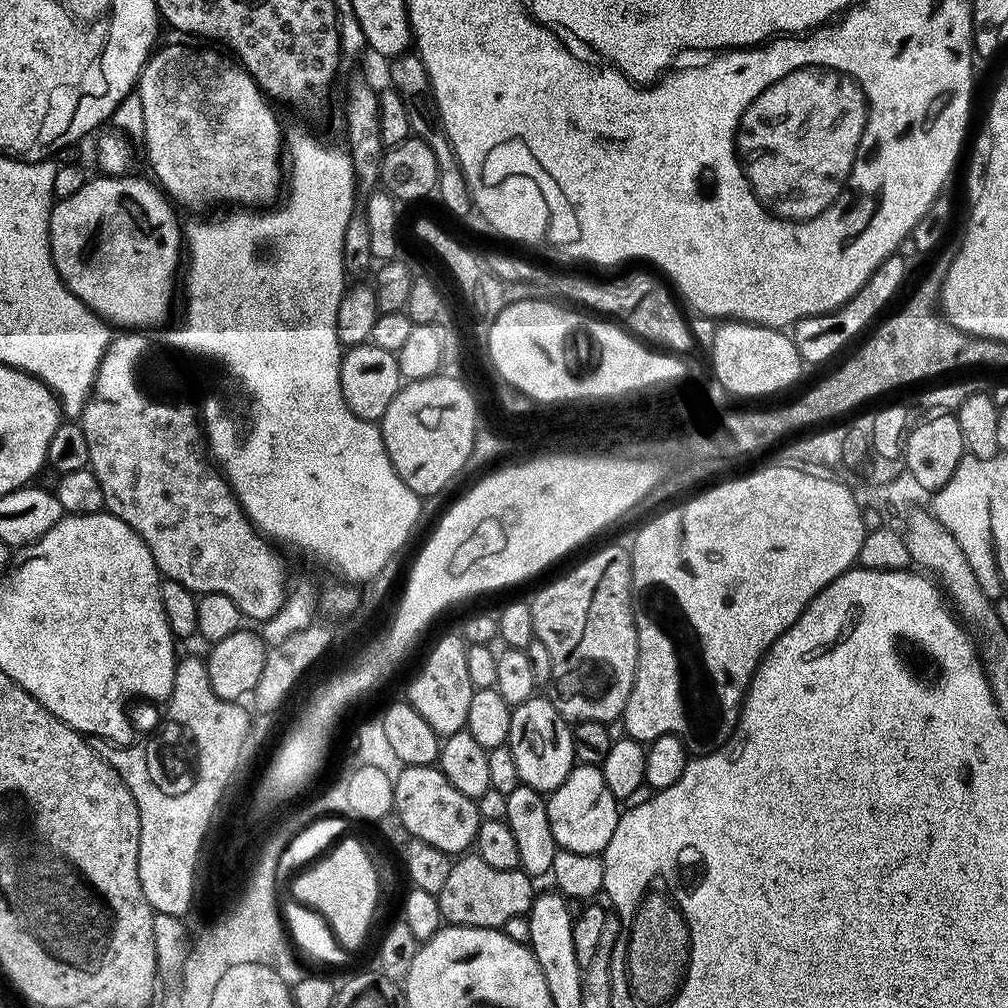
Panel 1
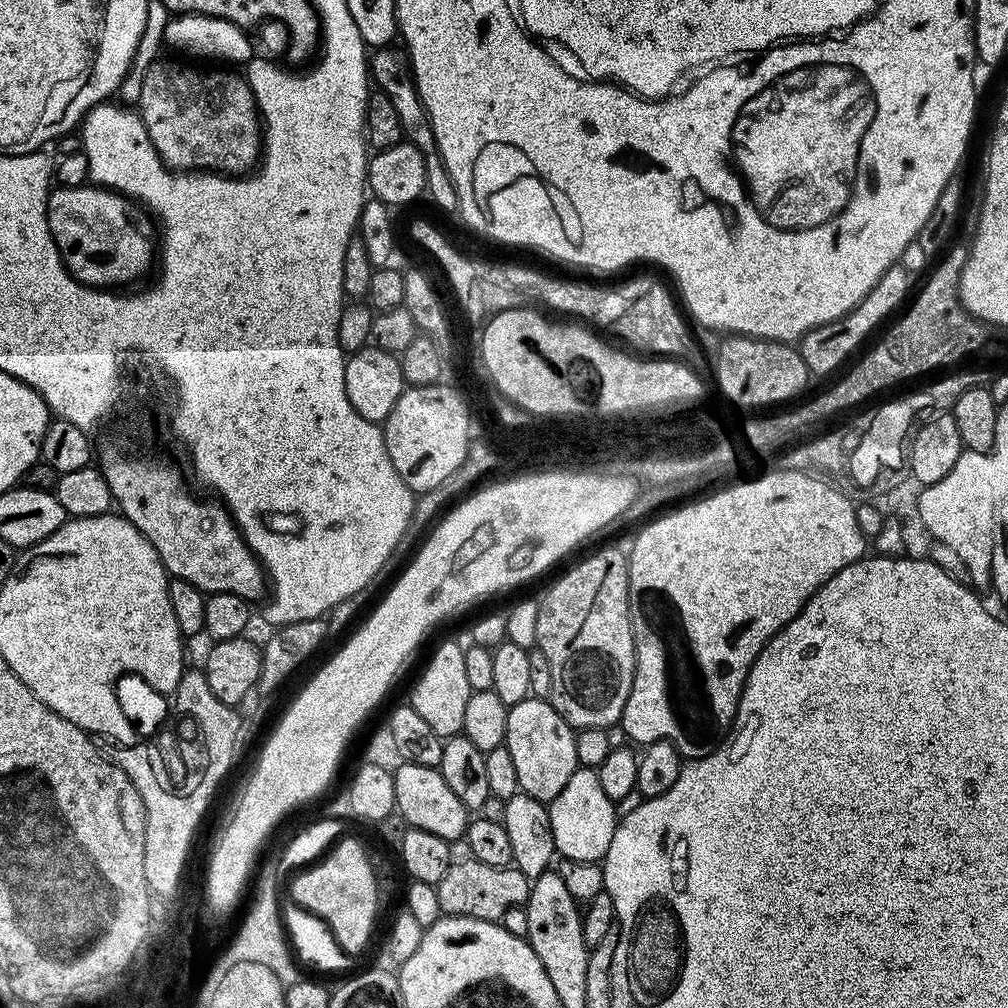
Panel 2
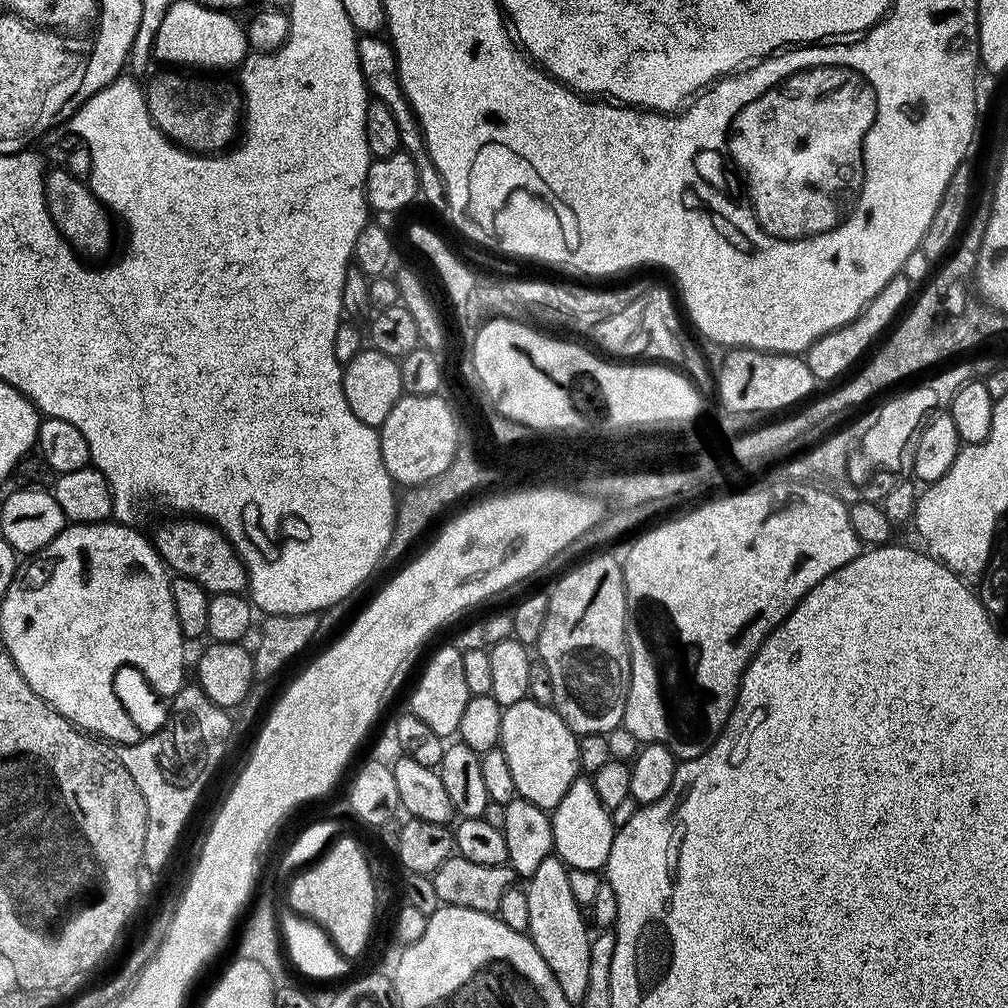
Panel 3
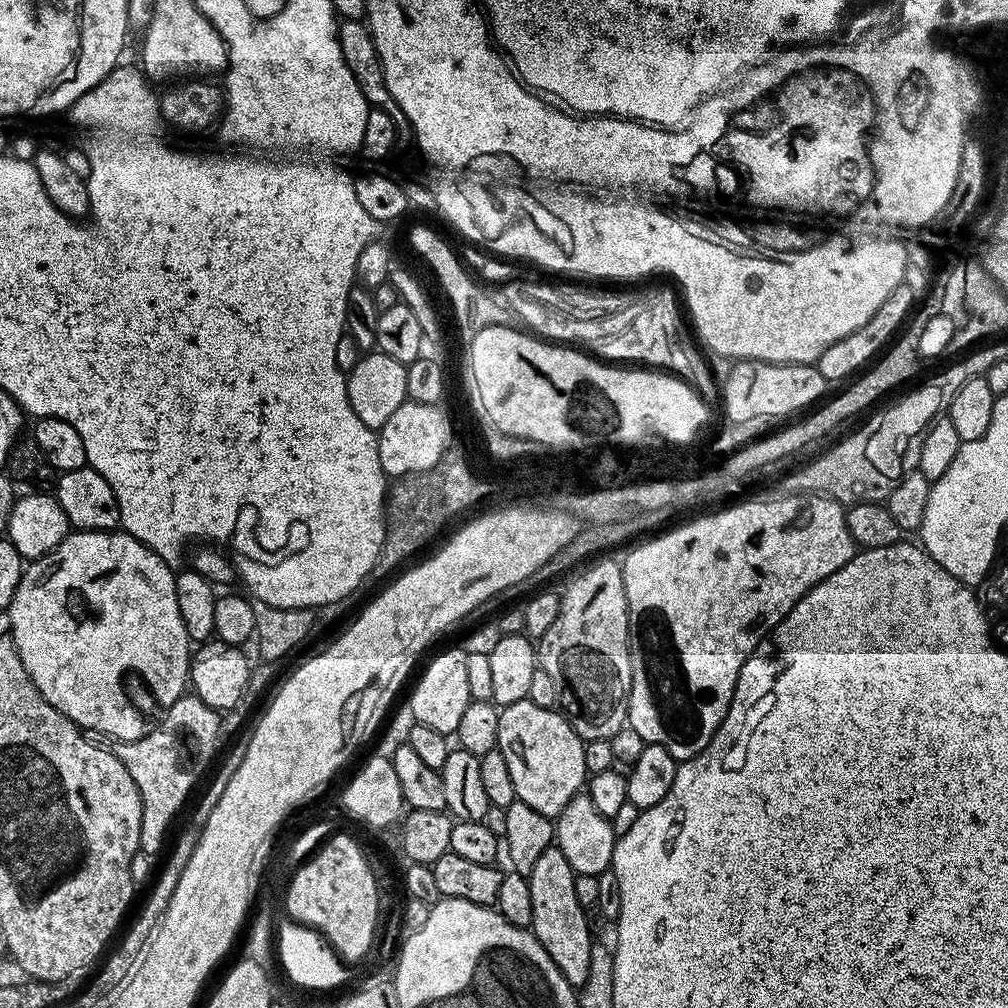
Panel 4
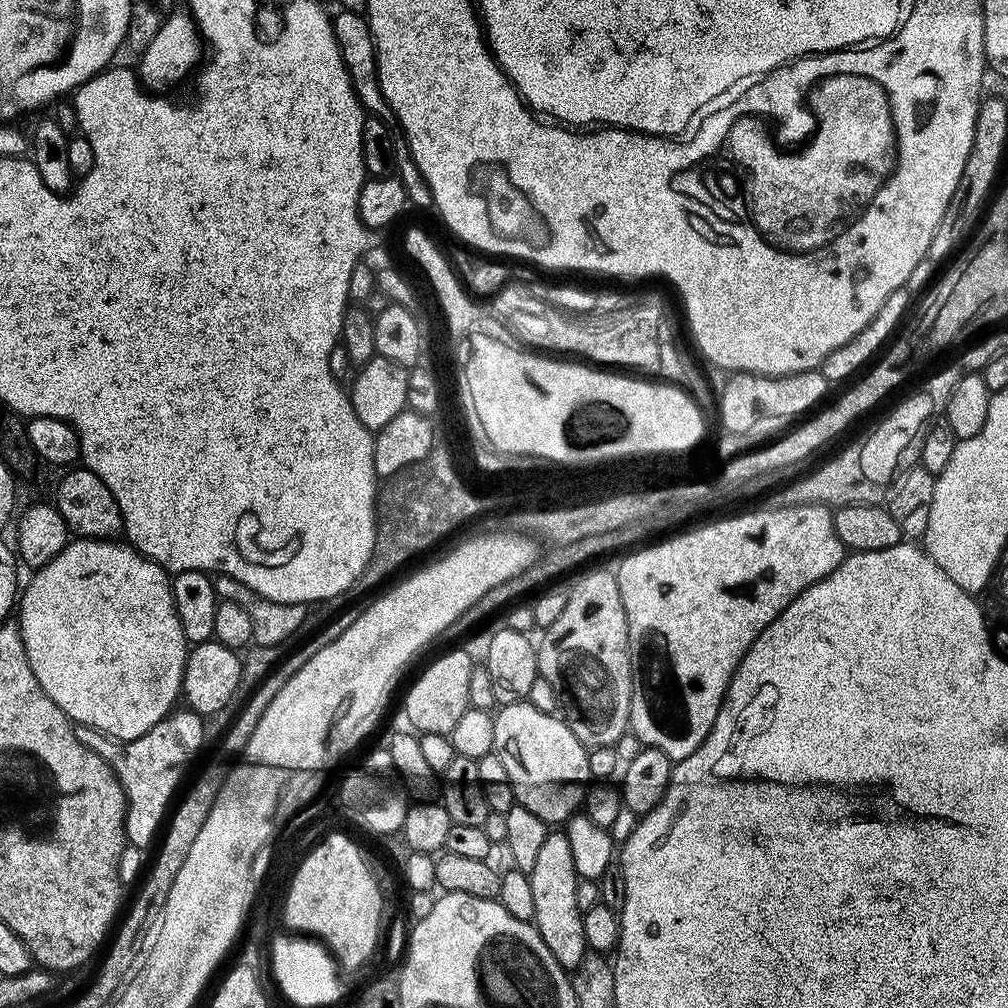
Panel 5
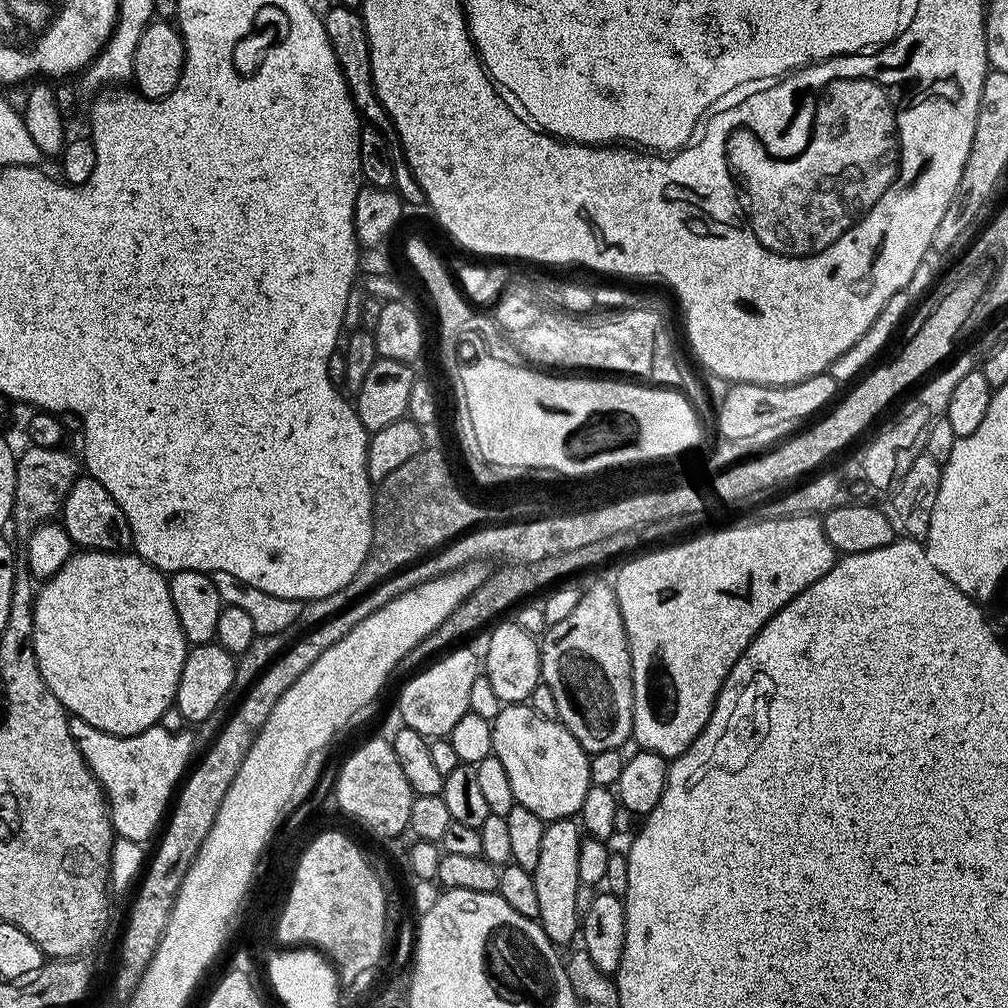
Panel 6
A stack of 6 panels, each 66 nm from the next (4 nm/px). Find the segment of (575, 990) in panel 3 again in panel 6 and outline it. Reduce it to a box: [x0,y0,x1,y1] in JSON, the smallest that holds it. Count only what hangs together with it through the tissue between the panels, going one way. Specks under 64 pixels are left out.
[531,819,582,946]

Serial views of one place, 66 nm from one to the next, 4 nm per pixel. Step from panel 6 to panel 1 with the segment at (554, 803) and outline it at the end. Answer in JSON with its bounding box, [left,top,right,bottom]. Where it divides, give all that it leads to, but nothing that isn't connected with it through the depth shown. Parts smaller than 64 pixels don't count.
[507,694,577,794]

